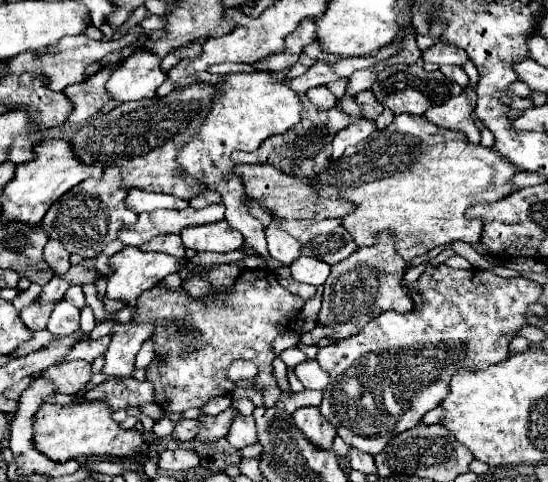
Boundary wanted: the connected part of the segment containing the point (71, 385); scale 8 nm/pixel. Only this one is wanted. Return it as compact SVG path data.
M72 360L44 370L42 376L50 378L60 394L76 394L88 386L92 378L92 364L84 360Z

